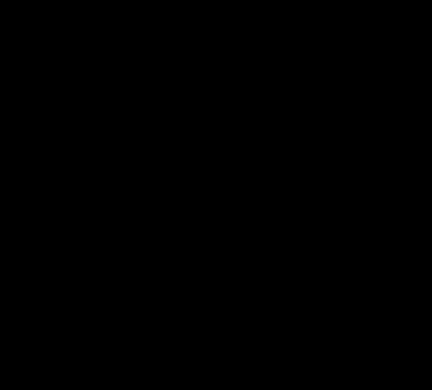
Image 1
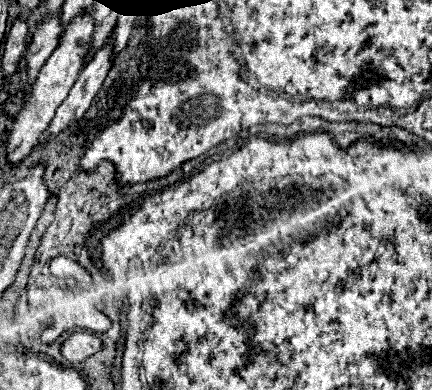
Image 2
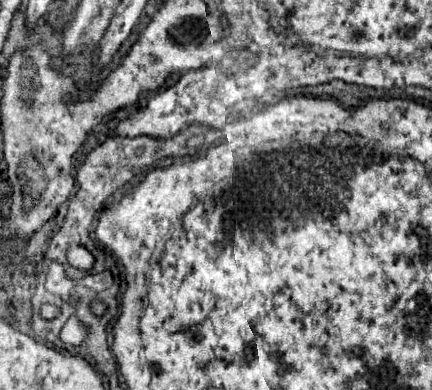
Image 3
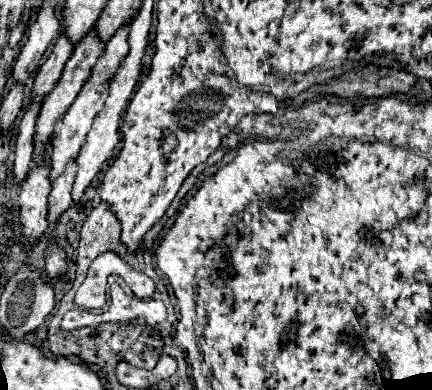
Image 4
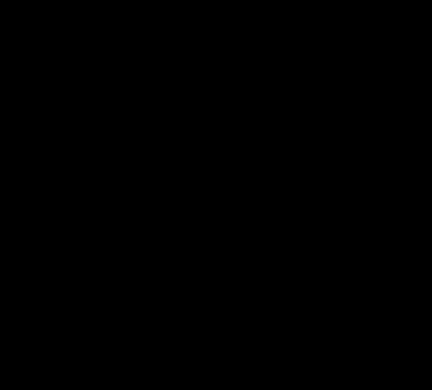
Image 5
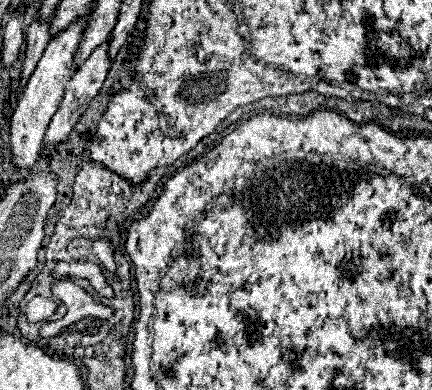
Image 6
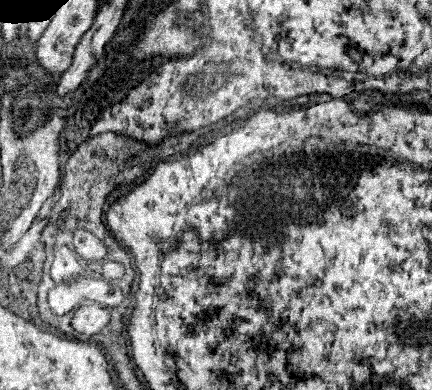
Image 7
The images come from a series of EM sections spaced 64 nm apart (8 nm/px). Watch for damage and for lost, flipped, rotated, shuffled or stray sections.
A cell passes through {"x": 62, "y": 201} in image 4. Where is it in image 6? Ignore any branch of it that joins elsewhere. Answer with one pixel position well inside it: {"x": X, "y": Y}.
{"x": 88, "y": 82}

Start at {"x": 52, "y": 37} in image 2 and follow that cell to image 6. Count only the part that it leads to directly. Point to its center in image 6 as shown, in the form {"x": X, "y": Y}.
{"x": 38, "y": 36}

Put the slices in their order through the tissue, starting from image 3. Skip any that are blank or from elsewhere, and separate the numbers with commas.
3, 7, 2, 6, 4

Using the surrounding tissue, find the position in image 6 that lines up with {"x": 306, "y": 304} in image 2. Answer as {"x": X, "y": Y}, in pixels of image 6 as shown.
{"x": 311, "y": 287}

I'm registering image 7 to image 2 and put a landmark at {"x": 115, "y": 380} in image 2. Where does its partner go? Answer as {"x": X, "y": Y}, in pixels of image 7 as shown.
{"x": 133, "y": 351}

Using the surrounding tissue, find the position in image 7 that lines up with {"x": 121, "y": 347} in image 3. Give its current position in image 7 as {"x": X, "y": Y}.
{"x": 133, "y": 330}

